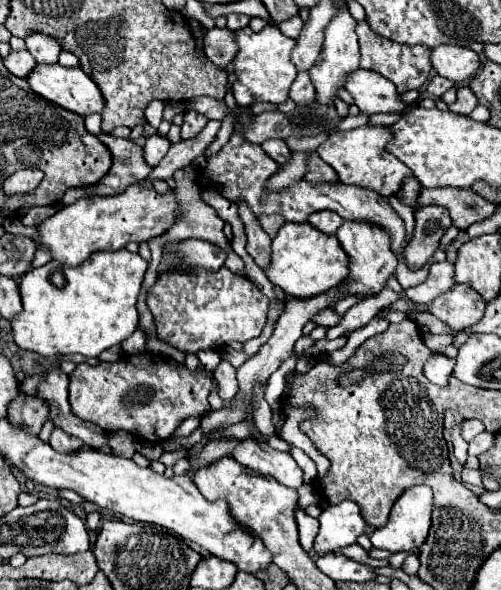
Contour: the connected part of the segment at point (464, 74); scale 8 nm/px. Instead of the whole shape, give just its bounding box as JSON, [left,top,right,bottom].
[431,45,479,83]

